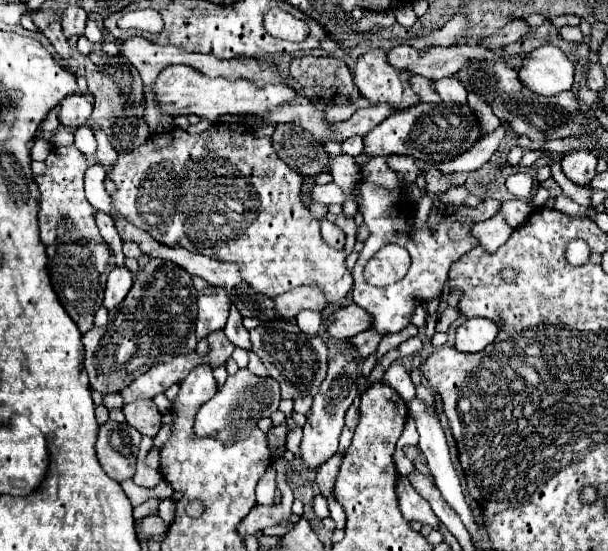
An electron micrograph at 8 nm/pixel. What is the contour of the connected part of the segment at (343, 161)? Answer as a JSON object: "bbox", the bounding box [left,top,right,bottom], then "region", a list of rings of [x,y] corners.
{"bbox":[325,141,361,189],"region":[[[329,141],[325,145],[325,151],[329,155],[329,169],[333,175],[333,183],[337,183],[341,189],[349,189],[355,185],[355,181],[361,181],[361,169],[357,169],[353,163],[353,157],[345,155],[341,151],[341,144]]]}

